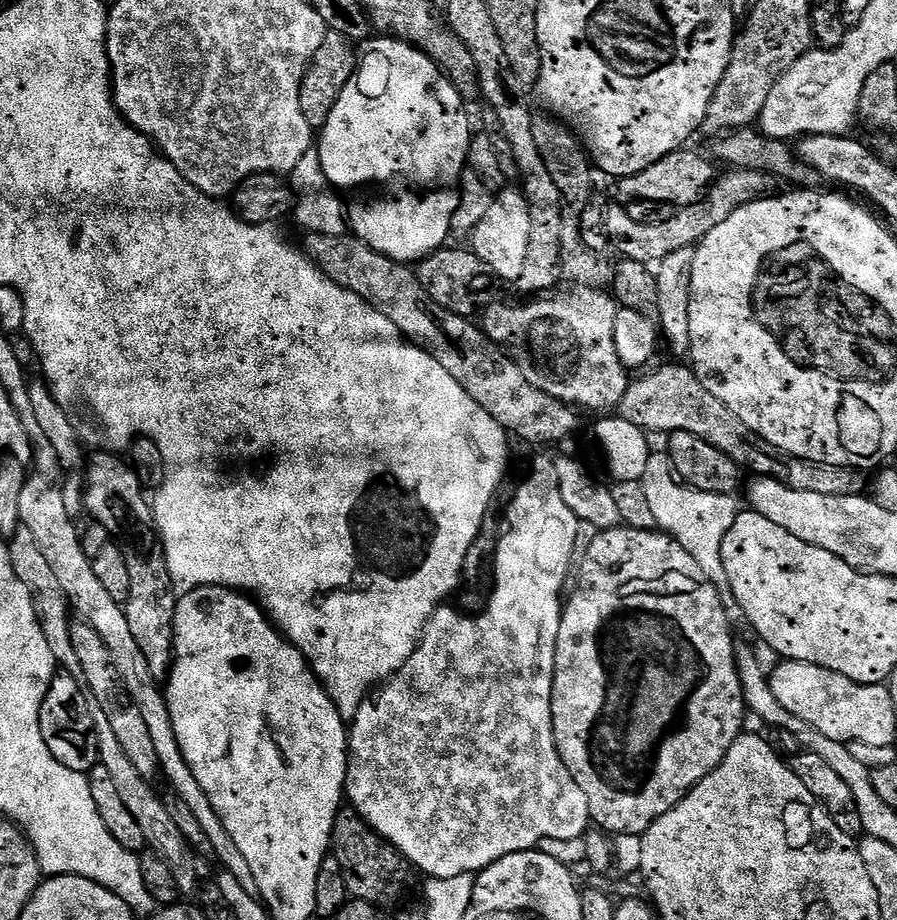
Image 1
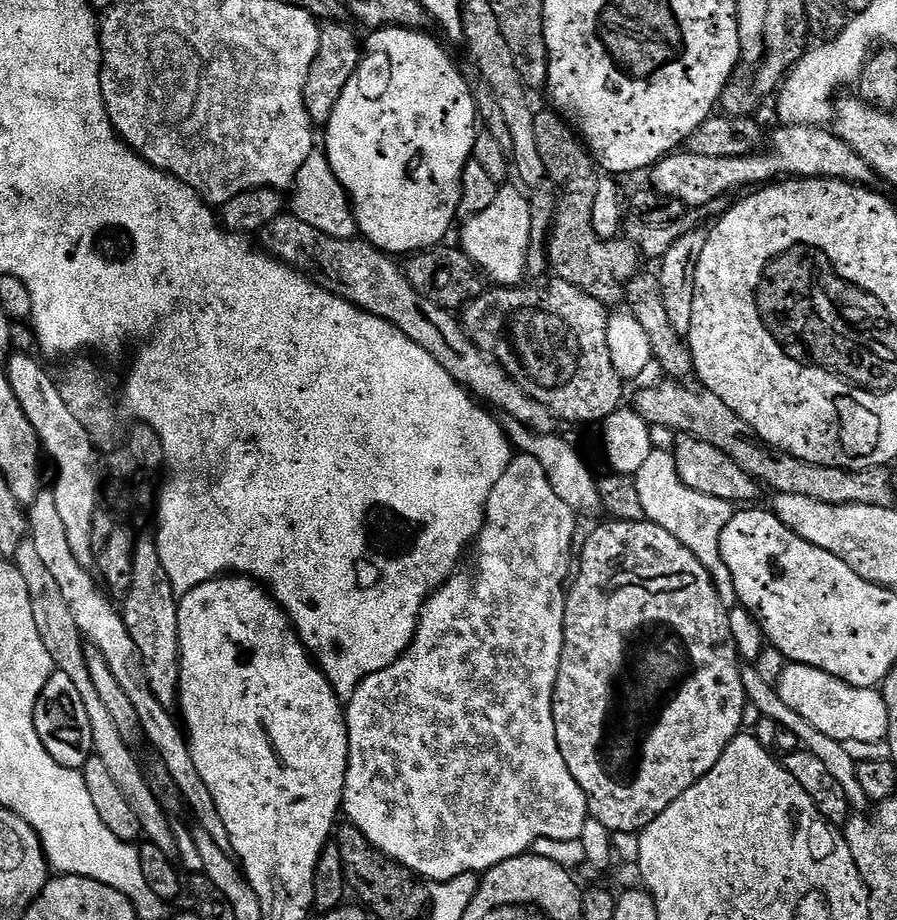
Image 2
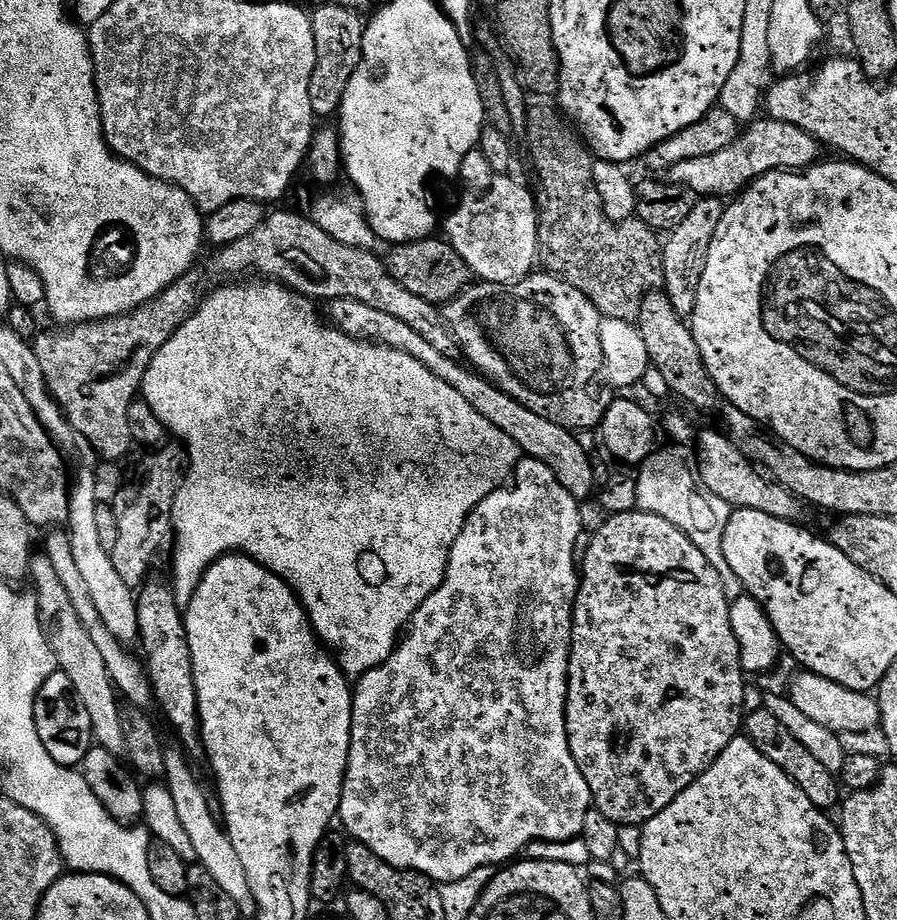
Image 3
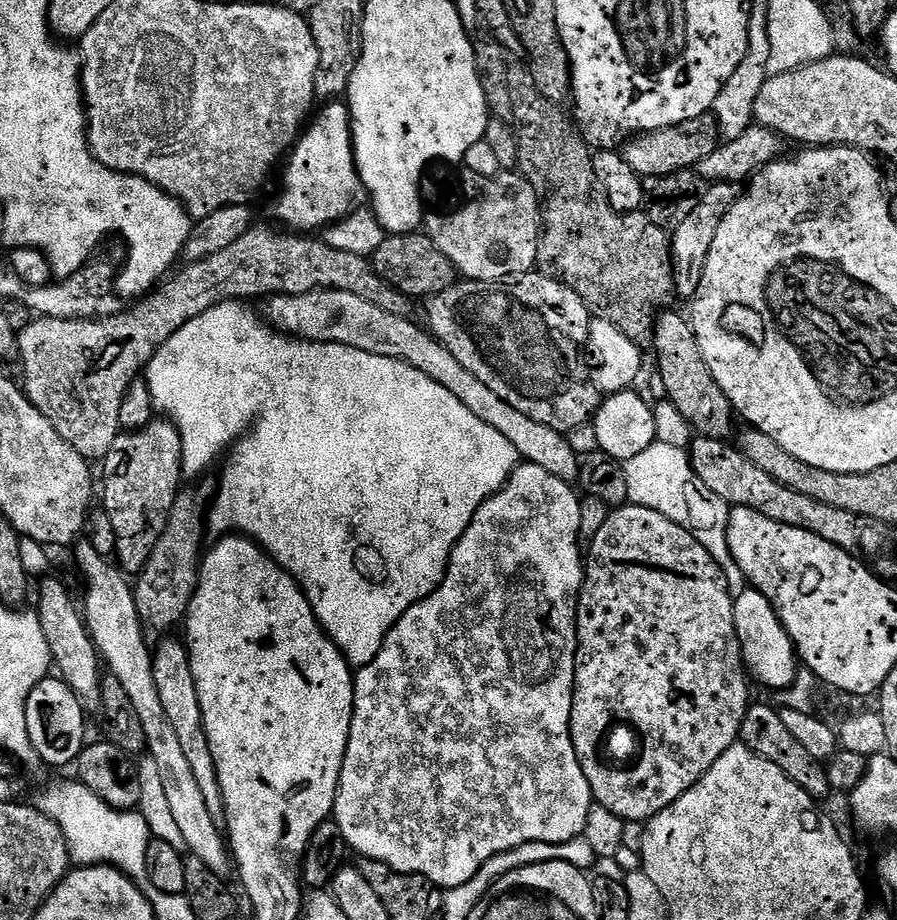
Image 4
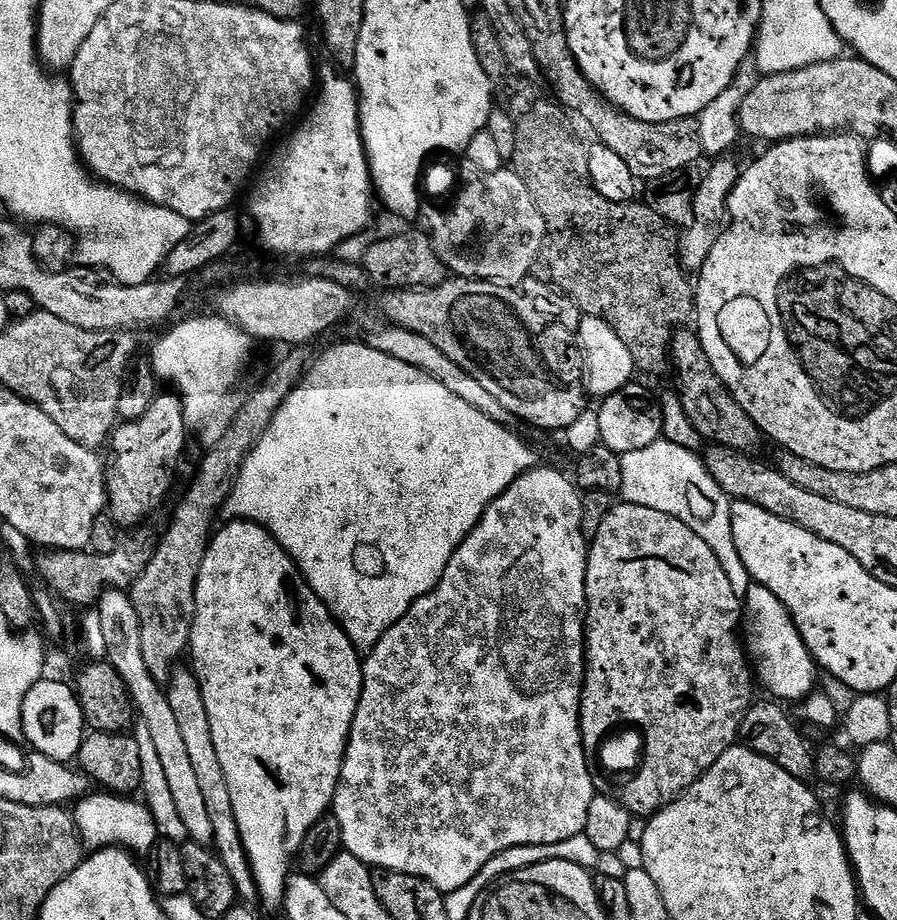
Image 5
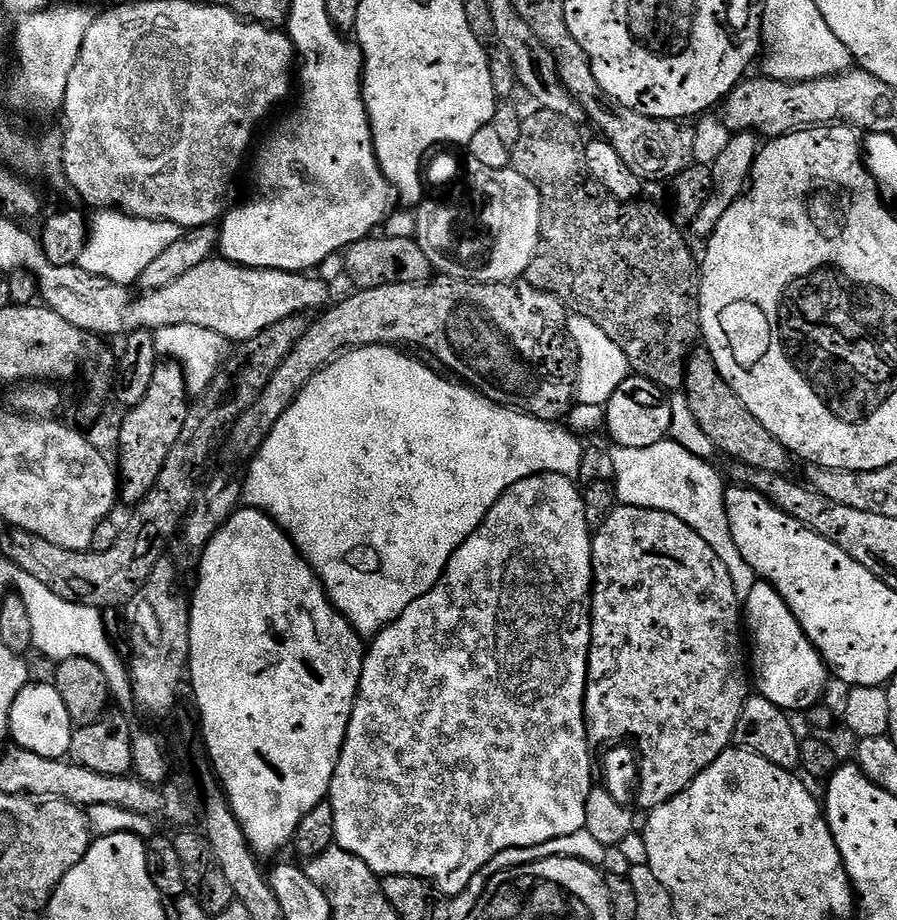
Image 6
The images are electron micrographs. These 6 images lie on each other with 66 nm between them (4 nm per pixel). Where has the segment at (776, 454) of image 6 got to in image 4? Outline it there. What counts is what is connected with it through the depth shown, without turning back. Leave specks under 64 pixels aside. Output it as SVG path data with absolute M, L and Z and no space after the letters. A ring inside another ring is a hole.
M665 310L657 316L656 330L652 333L651 347L656 348L656 364L664 383L663 395L677 406L696 436L728 440L734 421L732 403L722 394L722 386L714 382L714 374L710 374L710 366L706 366L706 358L702 358L691 323L672 311Z

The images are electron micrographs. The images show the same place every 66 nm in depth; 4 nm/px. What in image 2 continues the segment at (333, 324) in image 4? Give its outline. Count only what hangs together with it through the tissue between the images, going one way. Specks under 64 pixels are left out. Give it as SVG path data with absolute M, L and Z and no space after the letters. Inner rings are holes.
M511 418L503 421L502 427L508 433L508 439L513 449L519 450L525 456L538 458L548 475L550 486L554 486L554 494L570 506L570 510L577 514L596 514L601 511L600 486L597 473L588 469L586 461L580 457L580 452L568 440L563 440L560 434L545 434L533 432L520 420Z

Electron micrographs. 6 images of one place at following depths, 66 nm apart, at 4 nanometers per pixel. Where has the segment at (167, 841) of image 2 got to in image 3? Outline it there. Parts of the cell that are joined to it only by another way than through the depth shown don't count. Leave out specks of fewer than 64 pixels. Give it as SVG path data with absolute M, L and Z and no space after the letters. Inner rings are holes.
M43 554L33 555L28 574L31 591L38 602L38 618L46 634L46 642L50 650L54 650L57 669L70 678L70 686L78 694L82 706L86 706L86 714L90 714L95 743L110 750L110 754L123 757L127 748L120 718L122 706L116 702L118 689L106 670L106 662L102 662L98 646L94 646L90 634L86 634L86 626L82 626L82 618L78 618L78 610L74 610L74 605L70 603L70 594L66 594L50 558Z

